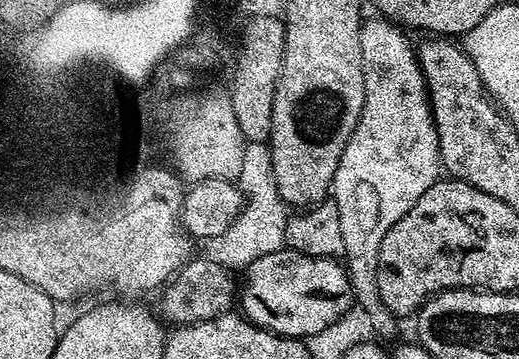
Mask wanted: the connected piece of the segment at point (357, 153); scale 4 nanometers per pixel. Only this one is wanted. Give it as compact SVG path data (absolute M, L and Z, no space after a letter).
M383 18L375 19L379 20L366 19L359 27L365 102L353 134L342 151L330 193L340 215L343 264L350 279L352 299L368 314L374 335L388 342L398 334L400 323L381 302L377 283L377 254L380 253L385 234L413 208L413 202L417 202L425 190L440 179L441 161L427 83L424 82L414 45L409 44L400 27Z

